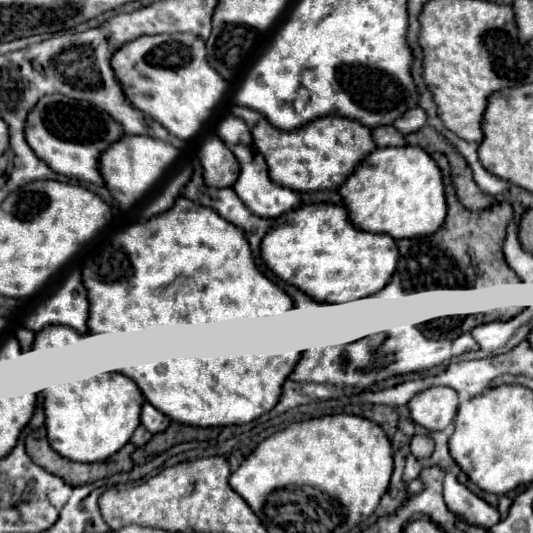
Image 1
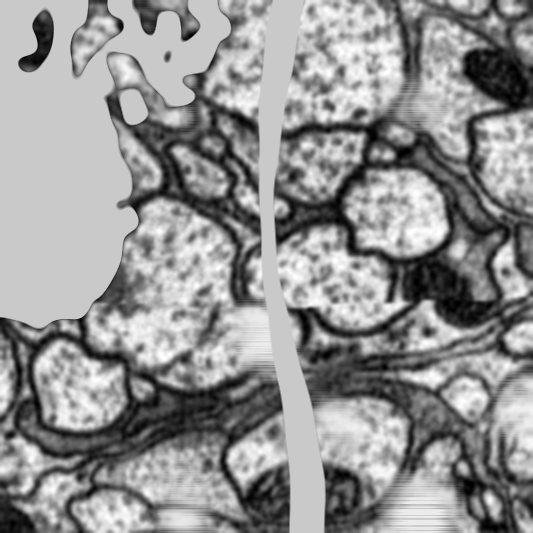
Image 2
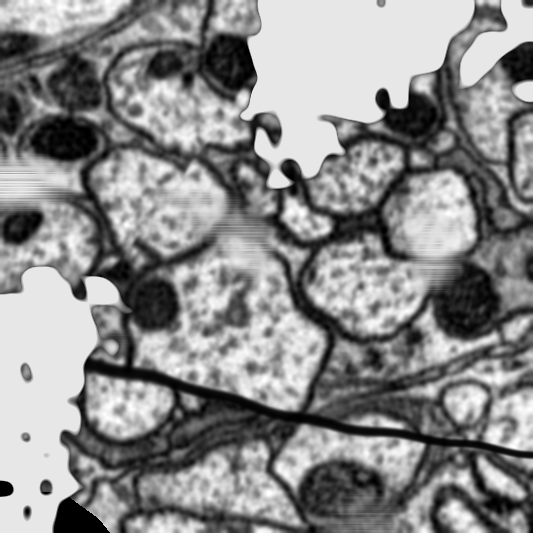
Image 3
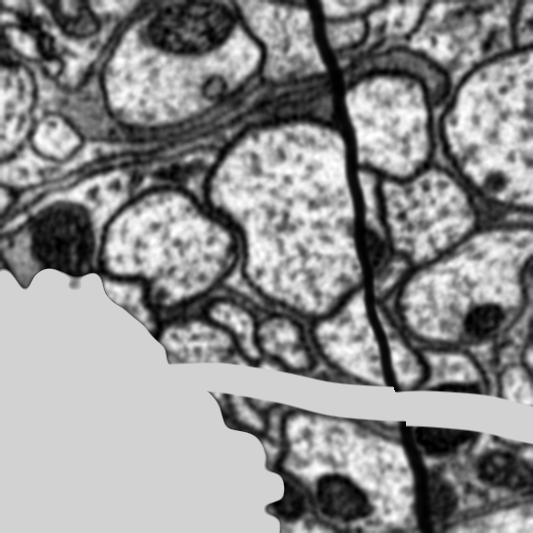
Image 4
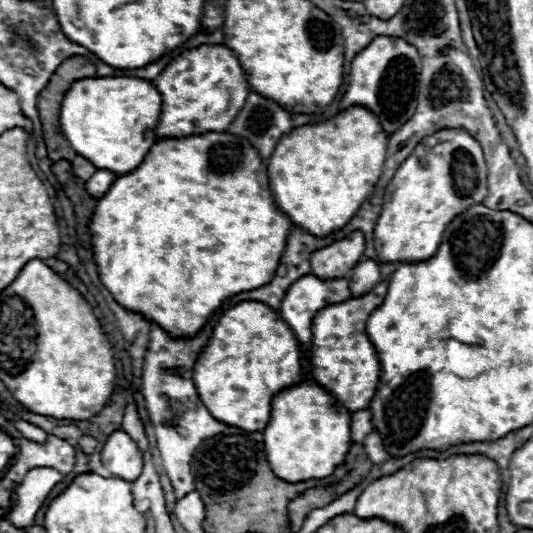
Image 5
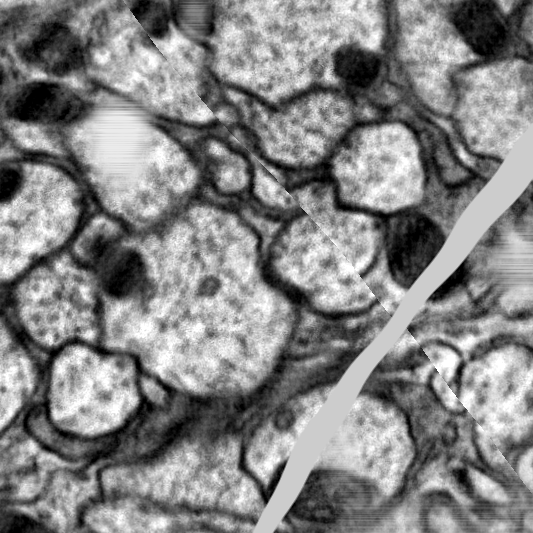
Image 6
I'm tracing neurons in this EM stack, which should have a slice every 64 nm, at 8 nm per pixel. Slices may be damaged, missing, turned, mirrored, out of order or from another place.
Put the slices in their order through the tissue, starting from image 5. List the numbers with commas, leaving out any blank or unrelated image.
5, 1, 3, 6, 4, 2

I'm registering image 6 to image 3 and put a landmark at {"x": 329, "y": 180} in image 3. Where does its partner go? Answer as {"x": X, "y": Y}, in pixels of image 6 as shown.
{"x": 284, "y": 135}

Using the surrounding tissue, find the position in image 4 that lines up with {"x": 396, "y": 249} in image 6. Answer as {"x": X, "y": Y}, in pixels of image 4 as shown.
{"x": 81, "y": 239}

